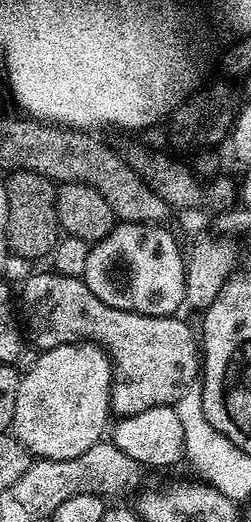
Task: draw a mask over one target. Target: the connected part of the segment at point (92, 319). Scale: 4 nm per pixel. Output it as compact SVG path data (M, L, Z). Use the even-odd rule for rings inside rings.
M53 269L41 272L38 270L36 273L31 274L25 282L20 284L19 290L21 290L21 297L19 293L19 315L23 320L23 331L27 336L28 342L30 344L33 342L34 345L37 346L37 349L48 349L58 347L59 345L67 345L68 343L96 343L98 347L104 349L106 355L109 357L109 363L113 367L113 384L111 385L109 406L114 416L124 417L126 415L134 415L135 413L143 413L143 409L168 407L176 404L178 402L176 399L179 398L192 383L194 386L195 380L199 375L199 335L194 328L192 331L192 329L184 323L184 321L186 321L184 318L171 315L140 315L139 313L131 313L130 311L109 307L103 301L99 301L99 297L95 297L95 293L91 293L91 289L87 289L84 278L61 275Z

